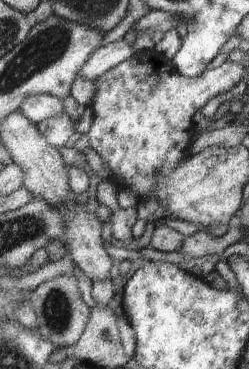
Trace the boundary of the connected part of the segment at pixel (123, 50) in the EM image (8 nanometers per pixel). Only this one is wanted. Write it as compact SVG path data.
M124 39L101 47L99 50L95 50L95 54L93 54L87 64L83 66L82 73L79 74L78 78L95 81L109 70L130 60L135 53L133 44L129 44L129 42Z

